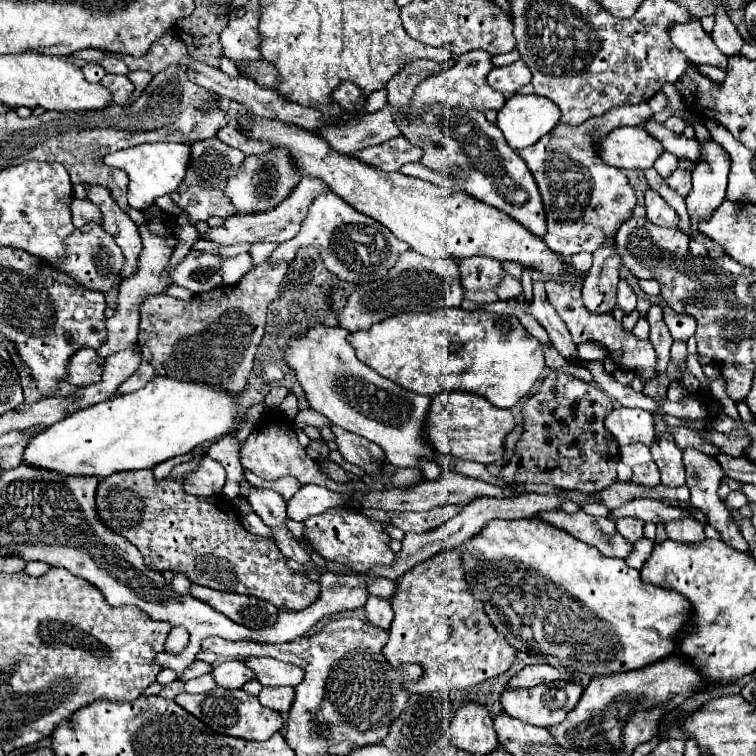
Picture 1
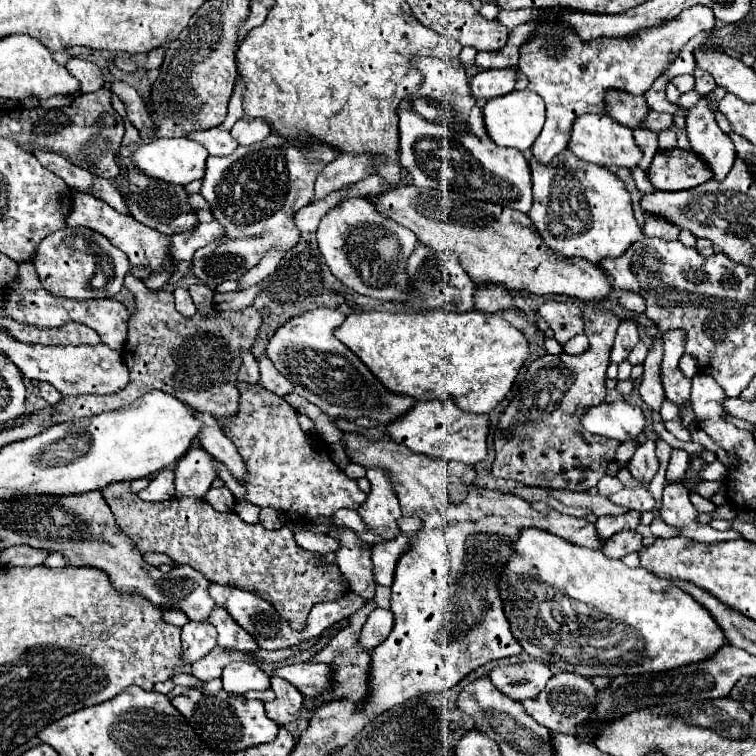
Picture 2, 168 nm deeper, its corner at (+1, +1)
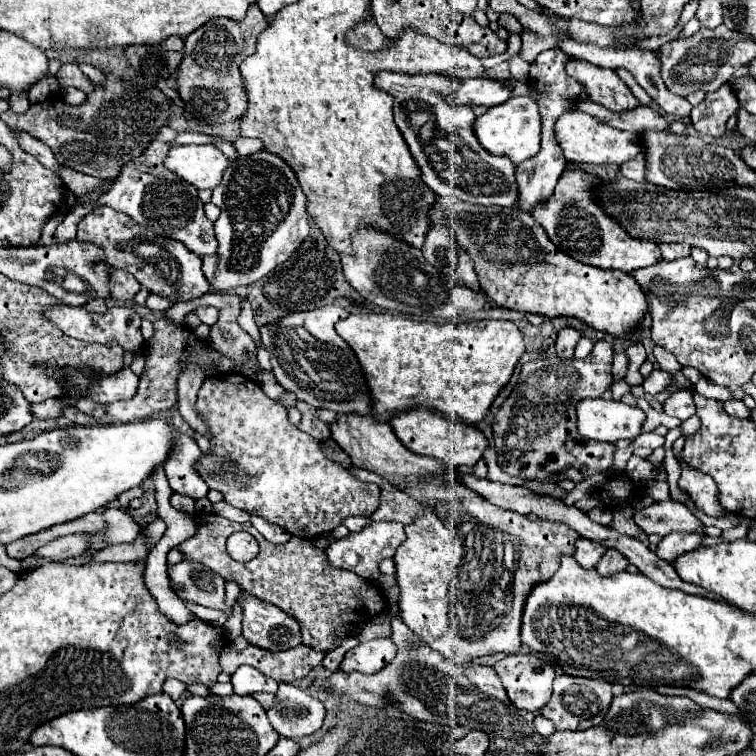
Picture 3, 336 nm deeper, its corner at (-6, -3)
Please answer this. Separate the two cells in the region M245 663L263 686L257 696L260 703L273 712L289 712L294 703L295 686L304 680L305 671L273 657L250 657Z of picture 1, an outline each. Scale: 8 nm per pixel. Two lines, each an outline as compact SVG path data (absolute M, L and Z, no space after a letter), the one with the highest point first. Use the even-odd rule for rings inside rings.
M250 657L245 659L246 666L253 670L257 682L263 687L295 687L305 678L305 671L300 666L288 664L273 657Z
M267 686L262 687L259 696L260 703L273 712L289 712L295 698L295 687Z

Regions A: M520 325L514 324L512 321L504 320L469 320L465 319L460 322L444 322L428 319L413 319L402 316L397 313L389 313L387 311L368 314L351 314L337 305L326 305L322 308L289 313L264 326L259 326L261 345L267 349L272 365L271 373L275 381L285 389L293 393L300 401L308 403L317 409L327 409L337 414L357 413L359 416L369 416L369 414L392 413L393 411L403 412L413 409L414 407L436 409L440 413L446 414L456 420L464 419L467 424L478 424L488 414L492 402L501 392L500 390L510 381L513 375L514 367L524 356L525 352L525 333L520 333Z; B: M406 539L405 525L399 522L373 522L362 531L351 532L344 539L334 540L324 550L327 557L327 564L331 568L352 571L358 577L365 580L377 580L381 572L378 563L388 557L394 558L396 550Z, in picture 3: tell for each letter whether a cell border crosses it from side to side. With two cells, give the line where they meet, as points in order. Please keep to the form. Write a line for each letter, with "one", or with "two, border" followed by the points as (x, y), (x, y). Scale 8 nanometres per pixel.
A: two, border (351, 314), (338, 320), (334, 324), (334, 329), (355, 354), (368, 386), (373, 413)
B: one

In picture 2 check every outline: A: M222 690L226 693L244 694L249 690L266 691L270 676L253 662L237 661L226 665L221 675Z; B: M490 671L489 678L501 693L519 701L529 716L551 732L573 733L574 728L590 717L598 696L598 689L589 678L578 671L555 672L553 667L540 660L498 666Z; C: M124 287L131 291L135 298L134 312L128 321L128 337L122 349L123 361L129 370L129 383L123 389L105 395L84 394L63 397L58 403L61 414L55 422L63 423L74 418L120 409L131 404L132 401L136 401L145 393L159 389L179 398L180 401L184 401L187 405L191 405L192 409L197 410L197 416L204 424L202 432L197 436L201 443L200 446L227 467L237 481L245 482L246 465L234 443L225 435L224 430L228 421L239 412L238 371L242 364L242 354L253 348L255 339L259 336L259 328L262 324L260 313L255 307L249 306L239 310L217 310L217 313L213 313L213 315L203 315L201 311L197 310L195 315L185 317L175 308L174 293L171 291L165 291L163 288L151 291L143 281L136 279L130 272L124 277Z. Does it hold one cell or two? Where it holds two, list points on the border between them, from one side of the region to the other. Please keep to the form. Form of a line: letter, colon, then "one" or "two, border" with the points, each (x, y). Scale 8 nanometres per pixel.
A: one
B: two, border (555, 672), (535, 696), (519, 701)
C: two, border (198, 412), (206, 412), (224, 429)

